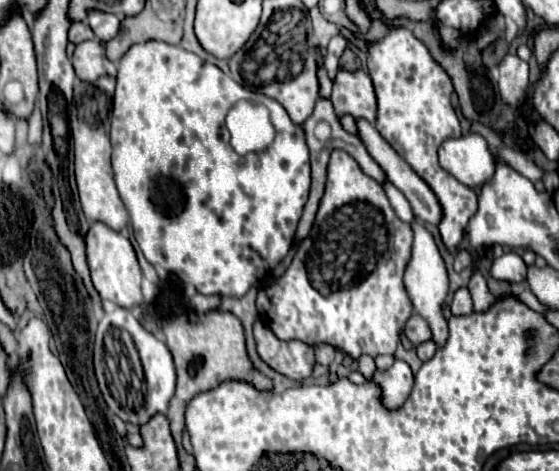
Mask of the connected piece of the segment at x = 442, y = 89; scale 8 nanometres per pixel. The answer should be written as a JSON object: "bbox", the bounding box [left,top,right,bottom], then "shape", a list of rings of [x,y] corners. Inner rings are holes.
{"bbox":[367,28,477,252],"shape":[[[389,28],[387,36],[379,44],[369,46],[367,66],[379,102],[375,126],[379,134],[393,146],[393,150],[437,194],[443,206],[443,222],[439,224],[441,238],[449,252],[457,252],[463,230],[471,214],[475,214],[477,196],[471,188],[447,174],[437,162],[437,148],[441,142],[461,136],[461,126],[449,100],[453,84],[447,72],[431,58],[425,44],[417,40],[409,28]]]}

